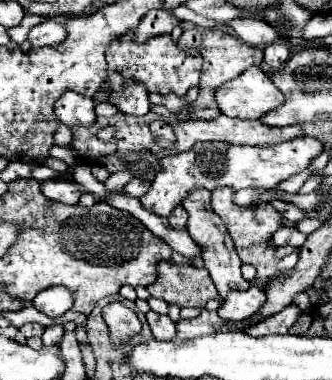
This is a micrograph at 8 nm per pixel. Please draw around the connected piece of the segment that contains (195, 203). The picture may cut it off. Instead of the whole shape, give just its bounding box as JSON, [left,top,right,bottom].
[182,190,252,298]

